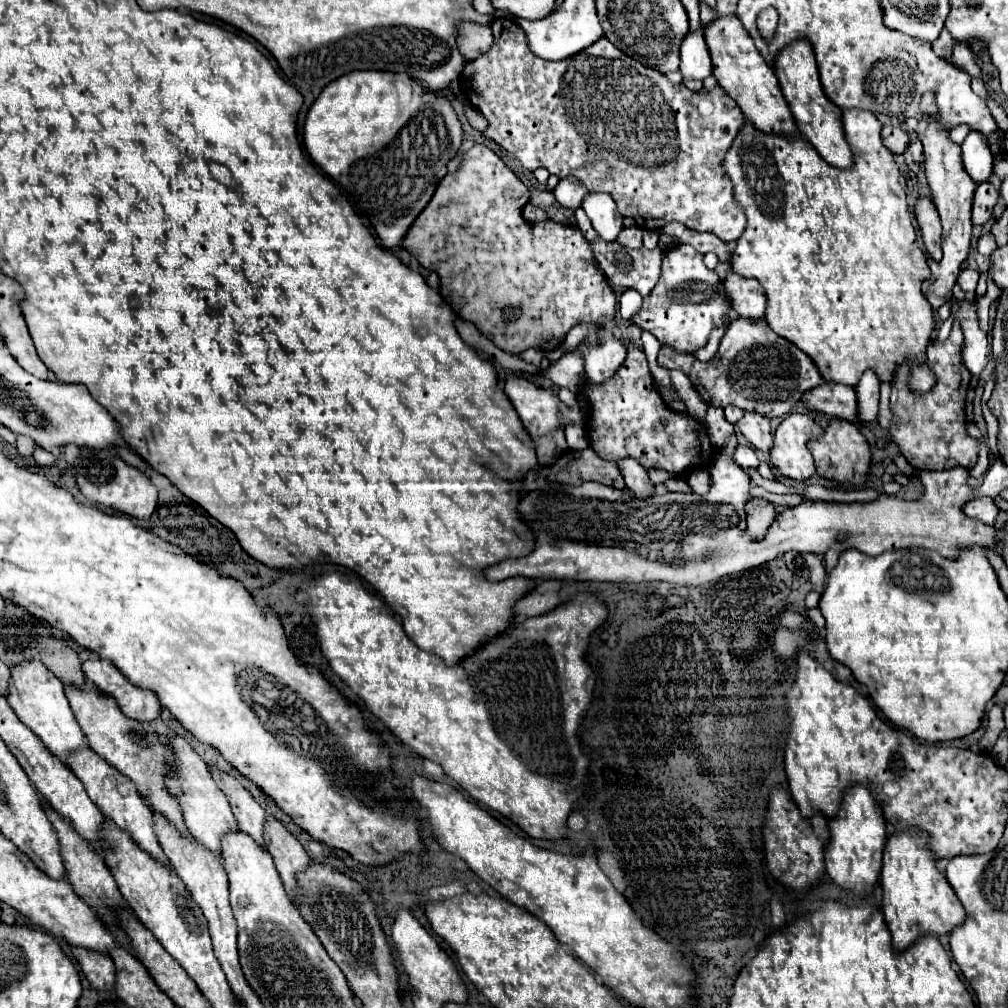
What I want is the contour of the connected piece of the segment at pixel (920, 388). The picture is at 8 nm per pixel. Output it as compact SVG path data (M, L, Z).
M918 365L916 371L912 371L912 379L910 379L910 387L916 391L916 393L924 393L928 391L932 385L934 385L934 375L924 367L924 365Z

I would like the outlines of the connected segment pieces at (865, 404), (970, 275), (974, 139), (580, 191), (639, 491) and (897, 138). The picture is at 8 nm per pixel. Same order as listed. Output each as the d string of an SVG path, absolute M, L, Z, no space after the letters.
M870 369L864 371L856 385L856 395L860 401L860 419L874 421L878 417L878 375Z
M964 269L960 275L958 275L958 285L962 287L964 291L964 301L974 301L974 289L976 289L976 283L978 283L978 271L972 271L972 269Z
M970 131L962 147L962 165L972 181L982 183L992 175L992 151L988 139L976 131Z
M576 177L560 179L560 183L554 189L554 197L558 199L558 203L566 209L572 209L572 211L576 211L582 205L586 195L588 195L588 189Z
M624 459L618 463L620 465L620 471L624 475L624 481L626 481L626 489L634 493L634 497L638 499L646 499L654 493L654 483L650 481L646 469L632 461L632 459Z
M884 127L882 129L882 141L892 153L898 155L898 153L906 151L910 137L902 127Z

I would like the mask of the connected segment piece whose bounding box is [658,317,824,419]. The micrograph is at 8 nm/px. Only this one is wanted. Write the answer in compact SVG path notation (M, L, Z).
M734 319L720 341L718 355L718 363L702 363L692 353L682 353L668 345L662 345L658 353L658 365L684 371L698 395L708 405L734 405L742 411L766 415L768 419L790 413L806 391L824 383L824 377L820 375L812 359L794 343L776 335L764 319Z

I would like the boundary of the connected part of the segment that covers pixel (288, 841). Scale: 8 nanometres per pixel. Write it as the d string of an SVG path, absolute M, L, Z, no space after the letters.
M268 815L268 823L266 823L266 843L288 897L296 899L296 891L298 891L296 873L304 871L308 863L312 863L308 853L304 851L302 843L272 815Z

